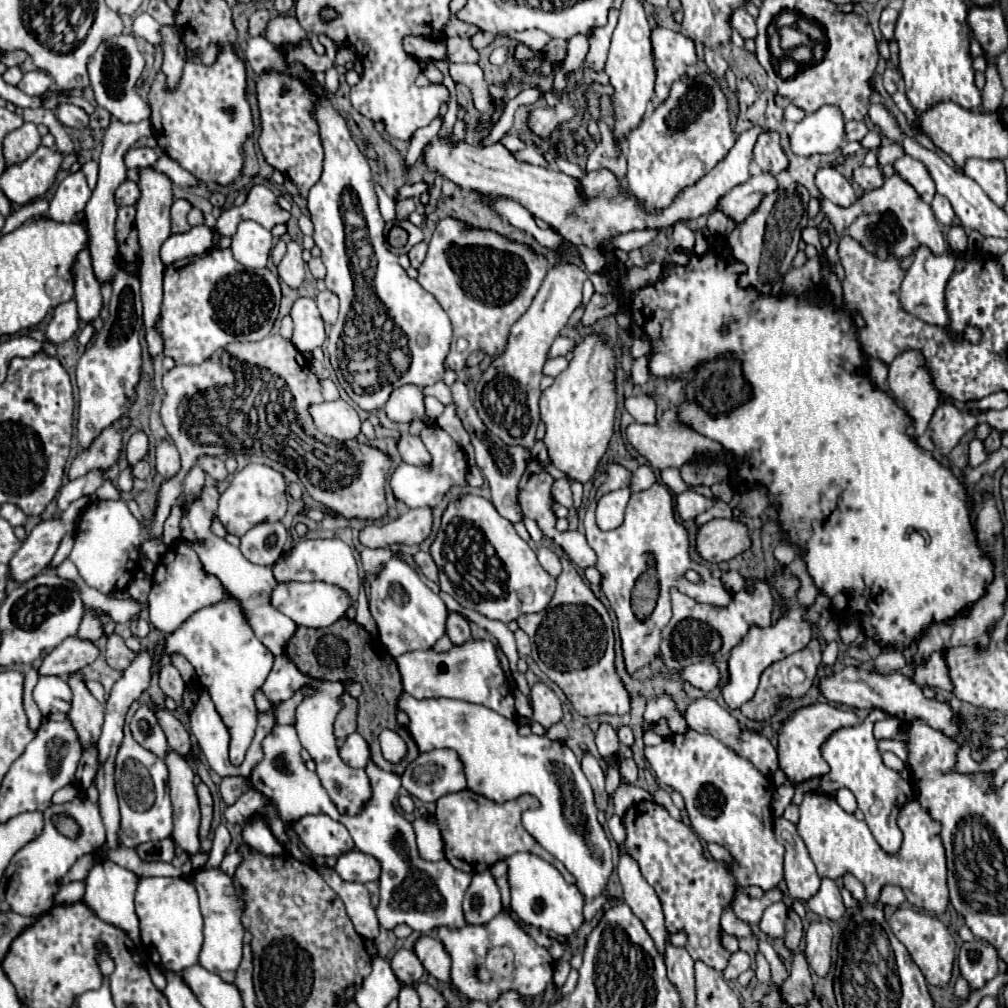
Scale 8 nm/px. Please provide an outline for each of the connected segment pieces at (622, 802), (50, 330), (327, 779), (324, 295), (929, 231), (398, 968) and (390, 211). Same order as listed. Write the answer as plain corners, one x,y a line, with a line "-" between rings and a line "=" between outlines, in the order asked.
622,782
622,784
618,786
614,798
612,798
614,812
616,812
618,816
624,816
624,812
626,812
634,802
650,800
650,798
652,798
652,796
650,796
646,790
638,788
638,786
634,786
634,784
624,784
624,782
=
74,300
64,302
56,306
52,312
52,318
46,326
46,342
58,346
70,340
78,332
78,326
80,326
80,318
76,312
76,302
=
316,680
312,686
318,686
318,694
314,694
314,698
306,698
306,702
298,706
294,728
298,732
302,746
308,750
308,754
316,762
316,774
322,786
326,788
330,800
336,804
338,812
348,816
360,814
372,796
370,778
364,768
350,768
348,764
342,762
342,758
338,756
334,732
332,732
334,718
338,714
338,694
344,692
344,686
342,682
324,682
324,680
=
324,290
324,292
318,294
316,302
318,302
318,308
322,312
324,322
334,324
336,318
338,318
338,296
334,292
330,292
330,290
=
898,174
888,178
880,188
864,192
852,206
842,208
832,204
830,200
820,200
822,214
830,220
832,230
836,236
850,236
854,238
866,252
874,254
880,260
886,260
890,256
894,258
908,258
912,256
922,244
930,248
932,254
940,256
946,252
946,240
944,234
934,218
934,212
918,194
914,194
914,188
908,182
902,182
=
398,950
390,962
392,966
392,972
394,976
404,984
404,986
412,986
416,984
422,974
424,974
424,968
422,964
418,962
418,958
414,958
414,952
412,950
=
374,183
374,189
378,200
380,200
380,212
382,212
384,220
386,220
386,222
394,222
394,204
396,204
396,202
394,202
390,196
386,196
386,192
384,192
378,183

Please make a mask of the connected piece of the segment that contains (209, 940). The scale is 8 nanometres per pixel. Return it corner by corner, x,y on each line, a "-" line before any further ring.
200,868
190,874
192,884
198,890
200,908
204,916
204,944
200,950
198,964
206,970
214,970
220,978
226,978
226,982
234,982
234,974
242,960
242,912
244,912
244,890
234,886
234,878
220,868

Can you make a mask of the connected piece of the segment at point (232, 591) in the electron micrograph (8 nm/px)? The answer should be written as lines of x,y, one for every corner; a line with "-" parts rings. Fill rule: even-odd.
206,486
202,490
202,494
192,502
188,512
184,512
184,516
182,516
182,524
180,524
182,536
180,538
186,540
186,544
196,550
196,554
202,558
204,570
218,576
218,580
224,584
226,592
240,600
242,610
248,616
248,622
250,622
256,638
272,654
282,654
286,642
292,638
292,634
298,626
288,616
284,616
280,610
274,610
274,606
270,606
270,590
272,590
272,586
276,586
272,568
254,566
252,562
246,562
246,558
242,558
240,550
236,546
228,544
224,538
218,538
210,532
210,522
218,508
218,496
220,494
218,494
216,486

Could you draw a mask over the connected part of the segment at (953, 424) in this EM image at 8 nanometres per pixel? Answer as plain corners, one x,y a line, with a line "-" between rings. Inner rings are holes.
940,404
930,420
930,440
944,460
958,440
976,426
976,418
968,412
960,412
952,404

